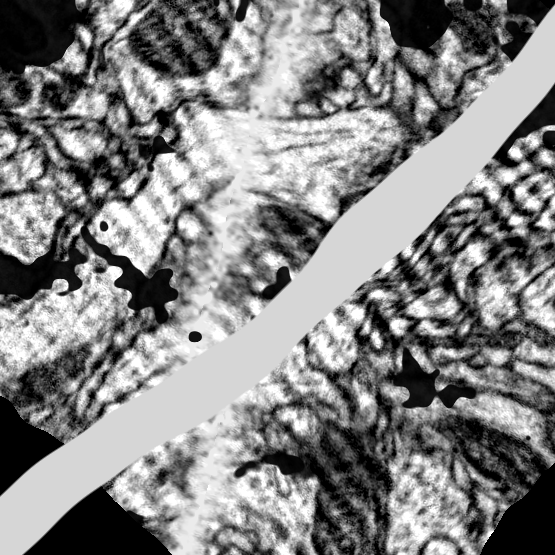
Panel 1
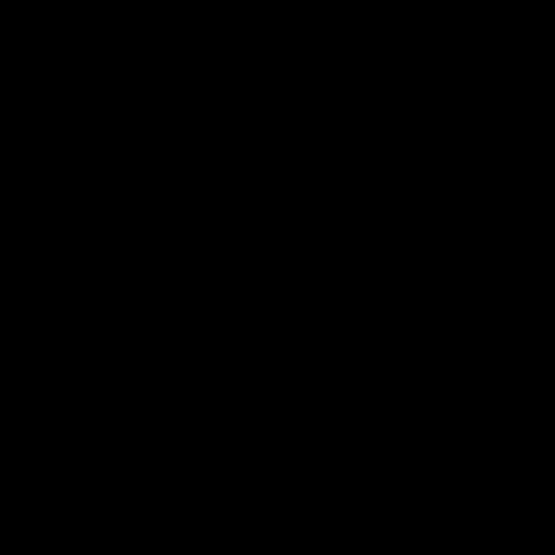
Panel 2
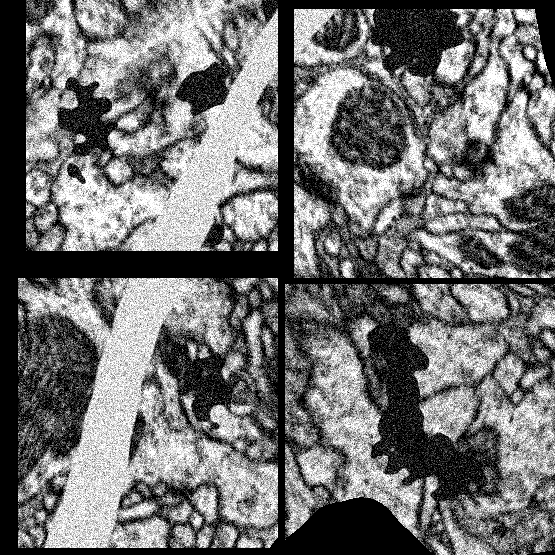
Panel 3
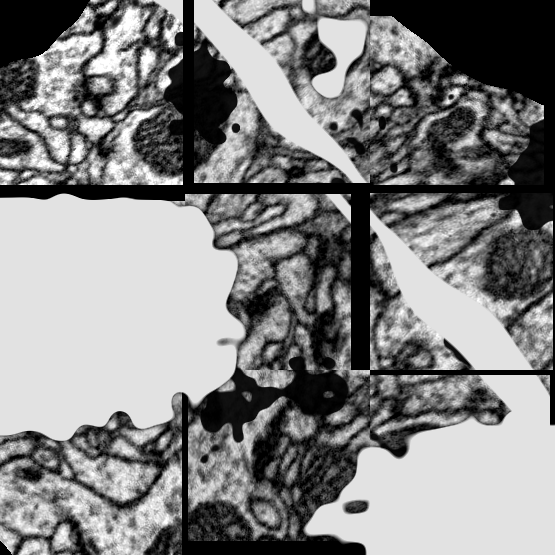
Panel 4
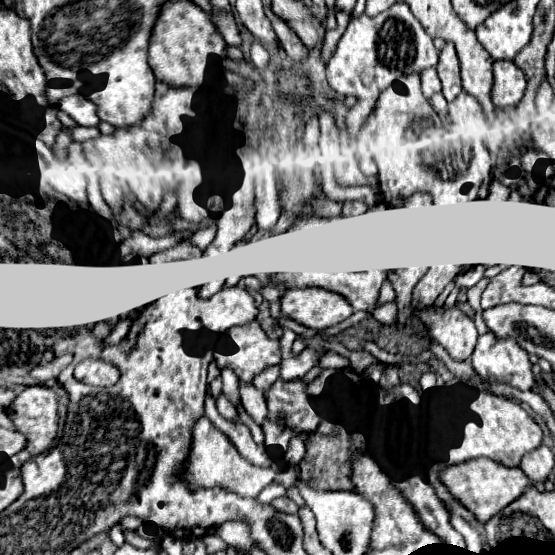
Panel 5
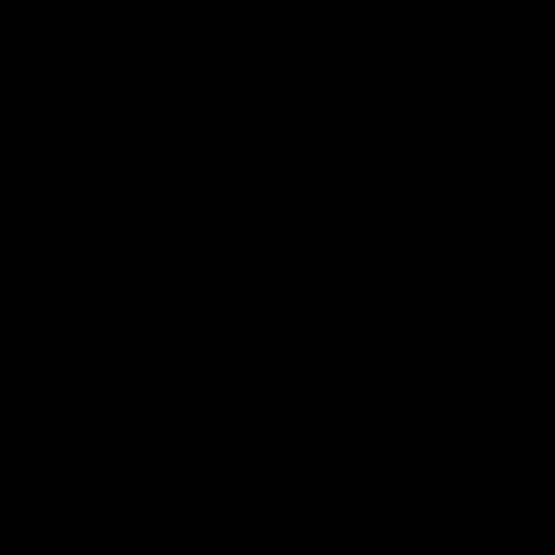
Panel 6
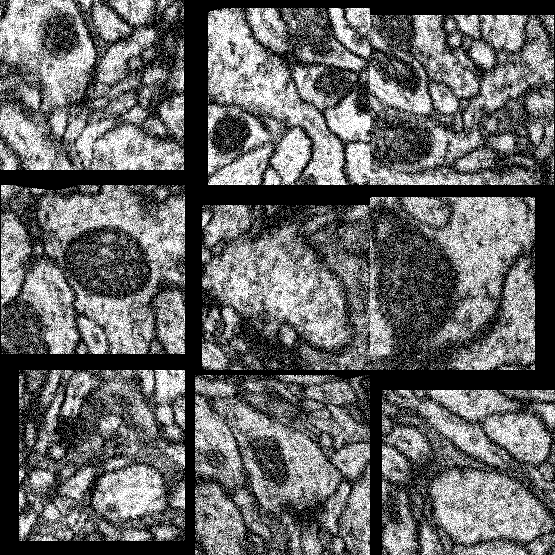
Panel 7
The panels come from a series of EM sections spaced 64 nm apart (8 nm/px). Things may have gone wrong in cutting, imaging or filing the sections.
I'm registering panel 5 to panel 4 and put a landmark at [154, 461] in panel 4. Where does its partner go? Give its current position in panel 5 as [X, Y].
[212, 415]

